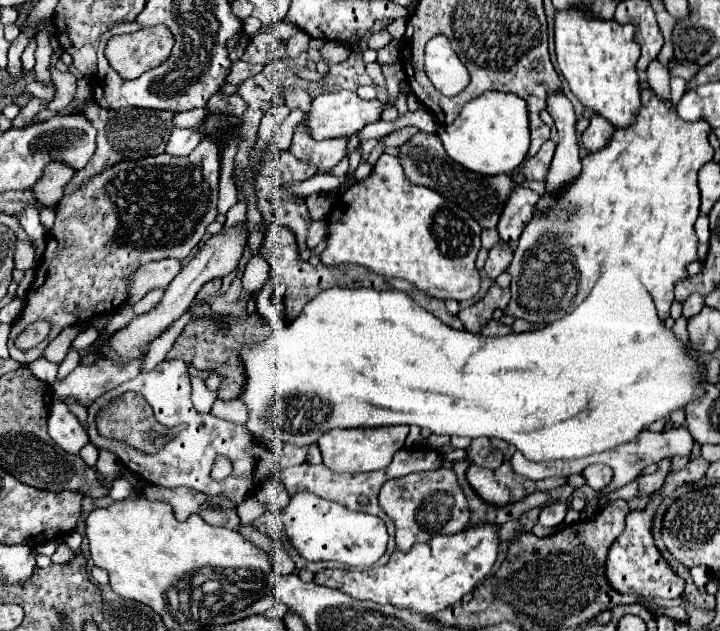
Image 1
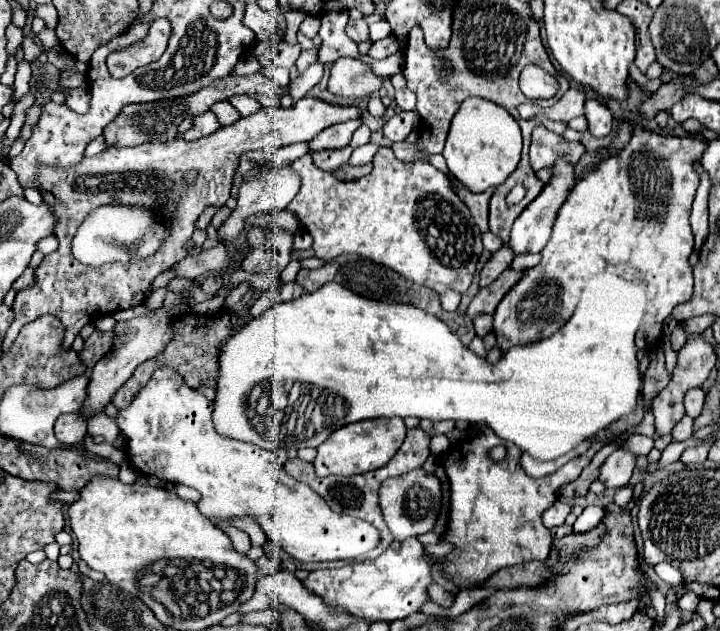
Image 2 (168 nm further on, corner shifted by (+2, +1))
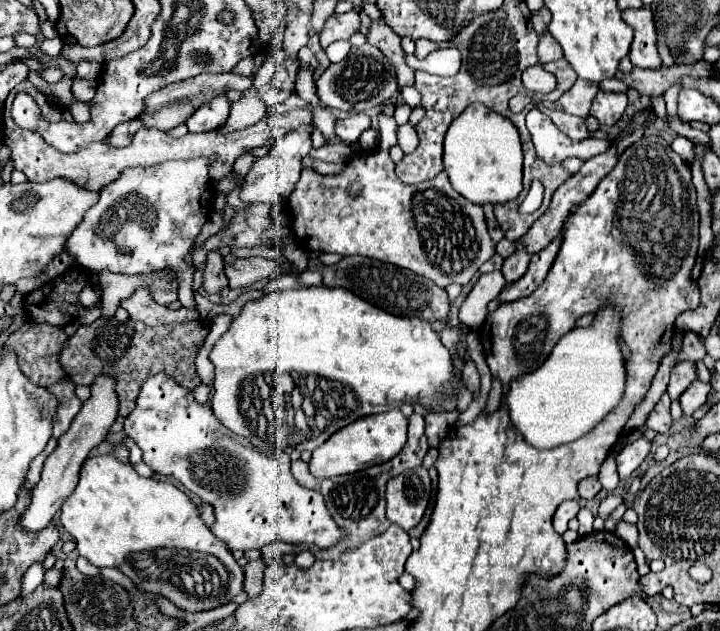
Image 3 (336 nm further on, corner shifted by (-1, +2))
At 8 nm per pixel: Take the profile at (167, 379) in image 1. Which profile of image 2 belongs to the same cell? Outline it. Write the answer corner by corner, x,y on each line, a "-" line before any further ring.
156,369
150,381
140,389
130,407
122,409
116,425
128,439
130,461
144,475
156,475
160,479
182,483
200,493
198,509
204,513
214,525
226,523
228,519
238,517
254,517
262,527
266,537
284,547
284,551
302,563
314,561
334,561
334,559
360,559
380,543
378,531
362,519
334,513
320,495
316,495
308,485
292,479
284,471
284,463
288,455
284,449
266,451
252,443
242,443
236,439
226,439
214,431
212,425
212,401
208,401
198,389
190,389
184,385
182,377
174,369

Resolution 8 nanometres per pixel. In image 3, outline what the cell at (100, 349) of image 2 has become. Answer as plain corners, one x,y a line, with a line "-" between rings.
99,318
79,330
67,340
67,346
61,350
61,366
75,384
89,386
97,374
111,374
117,380
119,394
119,414
125,418
133,412
137,394
143,382
157,374
167,372
181,386
193,390
201,384
201,378
195,370
195,356
199,344
209,334
209,324
205,320
193,322
171,322
167,326
145,326
143,322
127,320
119,324
115,318

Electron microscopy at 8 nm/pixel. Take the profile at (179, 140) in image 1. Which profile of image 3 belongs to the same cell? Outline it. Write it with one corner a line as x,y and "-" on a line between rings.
225,94
213,98
207,106
201,106
187,120
189,132
207,132
207,130
215,130
215,128
223,126
229,118
229,106
231,106
231,102
227,100

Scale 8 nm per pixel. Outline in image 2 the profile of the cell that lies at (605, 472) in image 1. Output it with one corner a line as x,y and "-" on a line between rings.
618,449
618,451
614,451
614,453
604,461
604,465
600,467
600,477
598,477
598,479
600,479
608,489
626,487
628,481
630,481
630,477
632,477
634,465
636,465
636,457
634,457
630,451

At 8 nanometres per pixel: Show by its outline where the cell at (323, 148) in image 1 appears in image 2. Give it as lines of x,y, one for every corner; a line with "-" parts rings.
352,119
348,123
336,123
324,131
320,131
320,135
316,135
316,139
310,141
310,149
318,151
318,149
340,149
346,147
352,139
352,133
362,125
362,119

